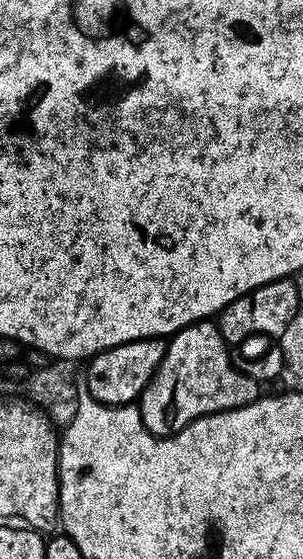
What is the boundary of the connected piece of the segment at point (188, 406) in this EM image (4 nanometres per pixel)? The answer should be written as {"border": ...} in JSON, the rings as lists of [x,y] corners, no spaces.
{"border":[[[214,321],[194,322],[181,328],[176,334],[167,338],[167,351],[157,368],[157,372],[149,380],[137,399],[139,415],[145,428],[159,438],[167,438],[171,434],[181,432],[193,420],[204,418],[206,414],[216,414],[222,410],[241,408],[261,397],[260,383],[244,374],[238,365],[231,363],[229,344],[221,336],[218,325]]]}

